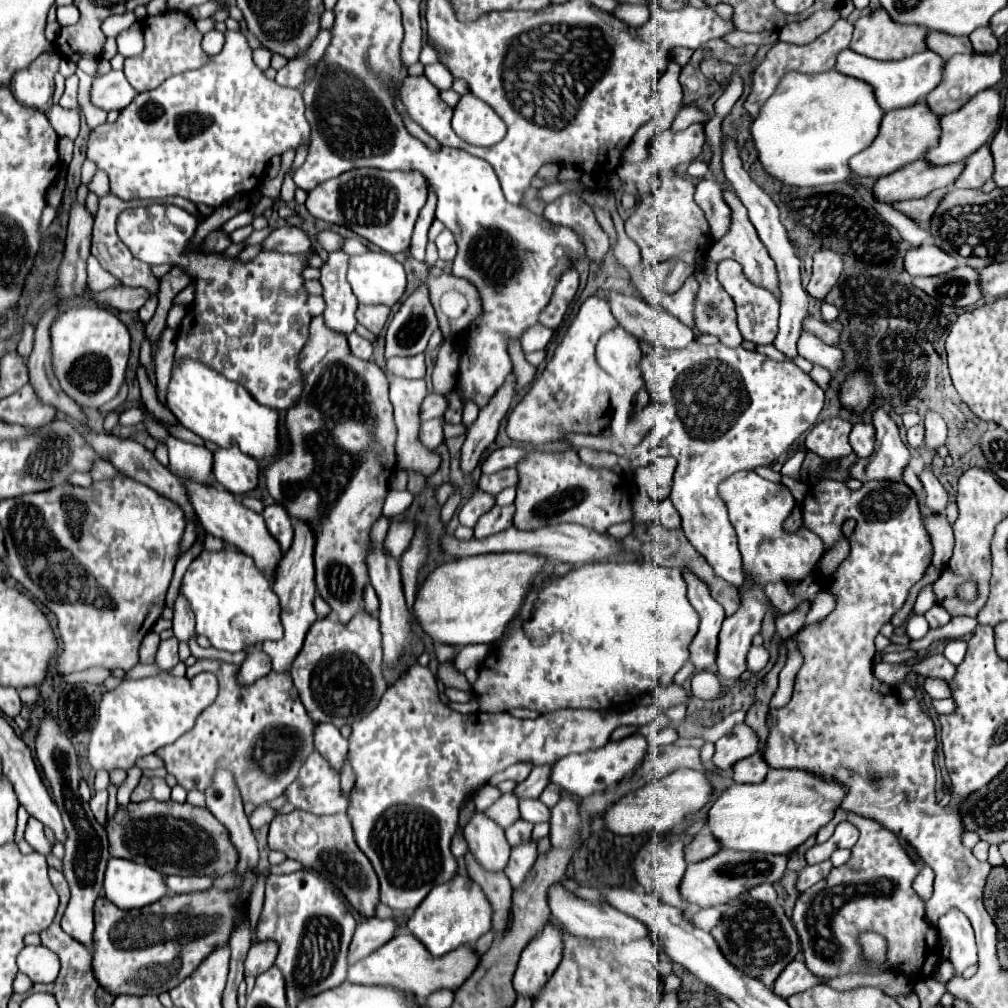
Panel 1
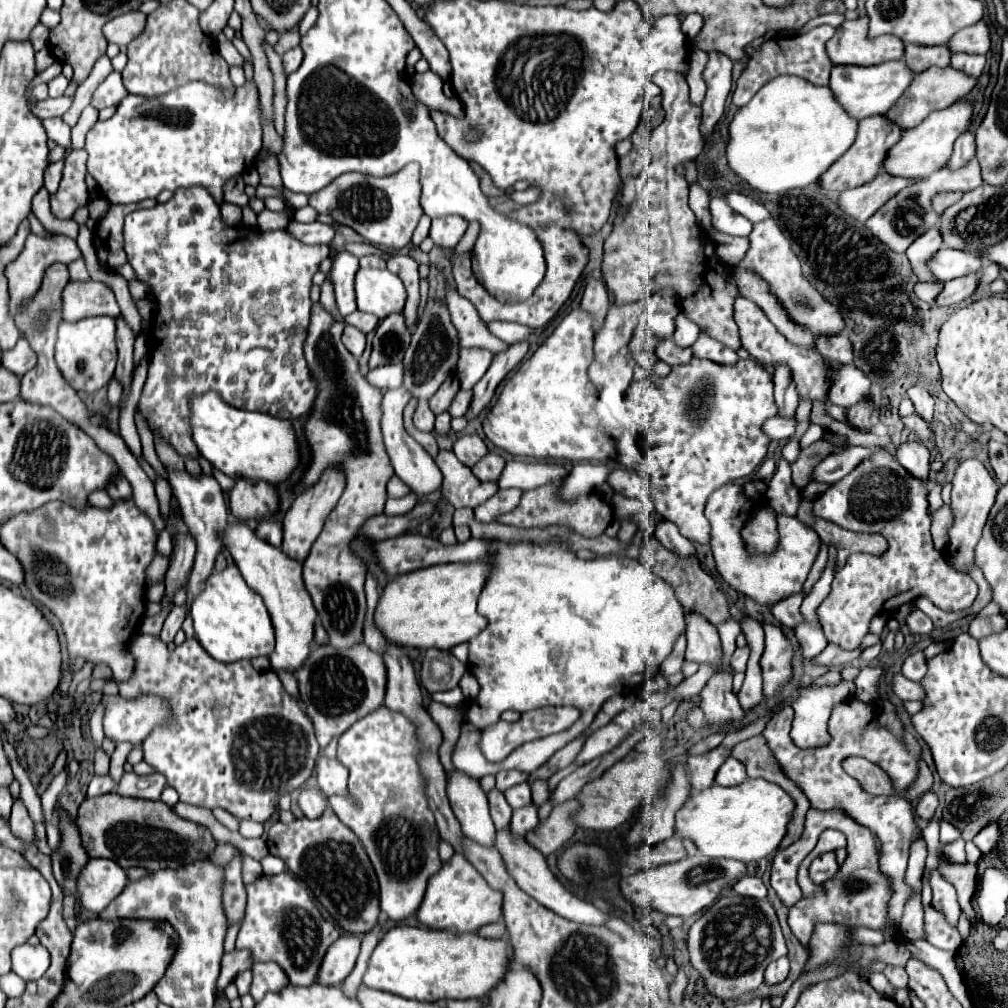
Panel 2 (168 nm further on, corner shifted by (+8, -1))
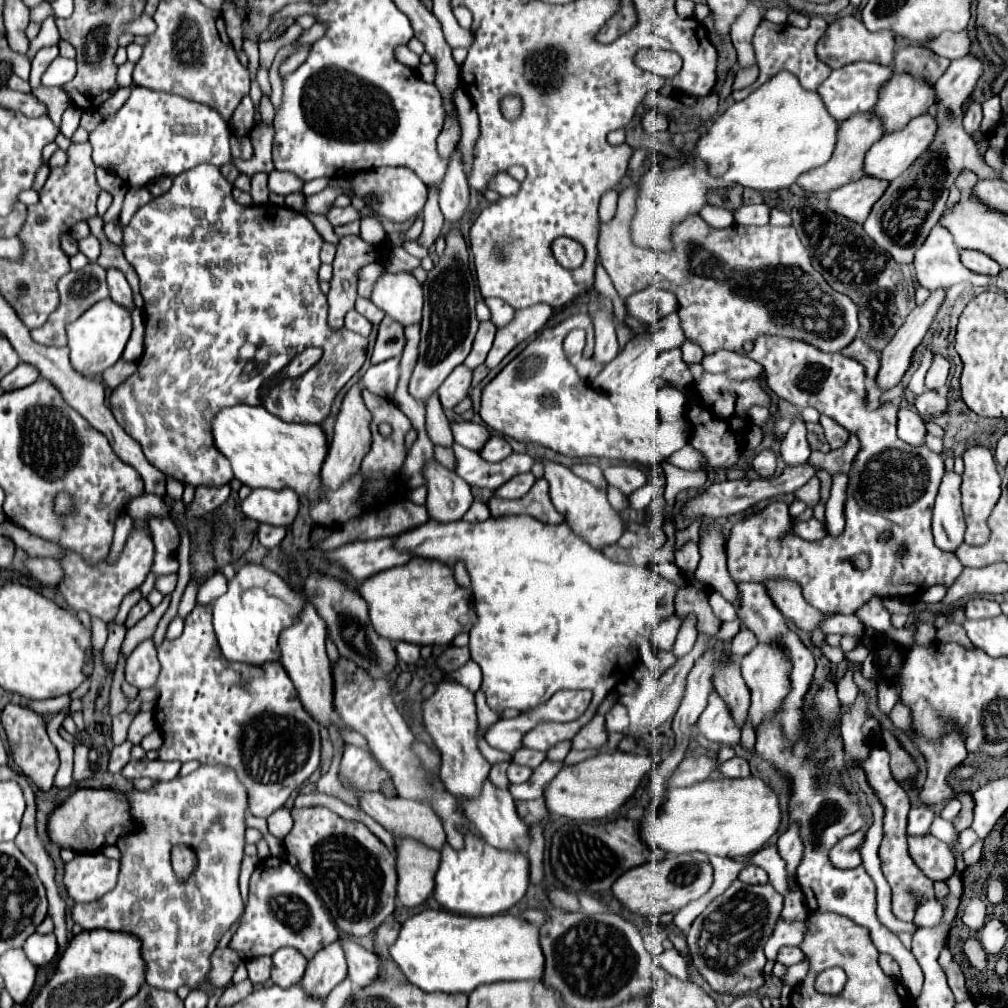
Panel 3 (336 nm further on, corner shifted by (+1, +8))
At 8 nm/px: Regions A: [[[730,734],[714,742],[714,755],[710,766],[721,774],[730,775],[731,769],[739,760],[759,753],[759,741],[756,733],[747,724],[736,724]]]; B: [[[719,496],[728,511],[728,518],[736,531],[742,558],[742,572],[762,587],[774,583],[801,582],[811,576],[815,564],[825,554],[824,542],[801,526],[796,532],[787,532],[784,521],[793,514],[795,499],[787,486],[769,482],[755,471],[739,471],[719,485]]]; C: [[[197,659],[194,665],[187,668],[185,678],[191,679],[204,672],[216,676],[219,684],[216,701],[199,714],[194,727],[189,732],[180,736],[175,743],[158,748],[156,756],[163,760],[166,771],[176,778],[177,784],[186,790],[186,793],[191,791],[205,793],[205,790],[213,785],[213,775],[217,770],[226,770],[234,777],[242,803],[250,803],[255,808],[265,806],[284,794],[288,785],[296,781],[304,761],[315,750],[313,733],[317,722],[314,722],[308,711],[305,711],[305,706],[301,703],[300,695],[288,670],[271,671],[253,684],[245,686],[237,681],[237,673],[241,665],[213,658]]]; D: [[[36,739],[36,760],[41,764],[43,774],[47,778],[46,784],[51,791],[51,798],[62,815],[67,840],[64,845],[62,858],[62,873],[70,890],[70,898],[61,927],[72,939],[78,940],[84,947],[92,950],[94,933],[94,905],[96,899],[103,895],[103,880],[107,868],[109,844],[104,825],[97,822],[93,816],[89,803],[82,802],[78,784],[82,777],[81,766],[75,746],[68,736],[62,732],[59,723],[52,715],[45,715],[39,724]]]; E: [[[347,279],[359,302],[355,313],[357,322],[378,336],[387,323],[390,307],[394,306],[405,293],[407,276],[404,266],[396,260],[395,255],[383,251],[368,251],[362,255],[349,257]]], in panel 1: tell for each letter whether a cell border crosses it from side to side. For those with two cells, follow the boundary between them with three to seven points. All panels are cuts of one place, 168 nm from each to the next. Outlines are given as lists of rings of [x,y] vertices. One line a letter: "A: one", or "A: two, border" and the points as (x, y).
A: one
B: one
C: one
D: one
E: two, border (359, 304), (382, 304), (389, 307)

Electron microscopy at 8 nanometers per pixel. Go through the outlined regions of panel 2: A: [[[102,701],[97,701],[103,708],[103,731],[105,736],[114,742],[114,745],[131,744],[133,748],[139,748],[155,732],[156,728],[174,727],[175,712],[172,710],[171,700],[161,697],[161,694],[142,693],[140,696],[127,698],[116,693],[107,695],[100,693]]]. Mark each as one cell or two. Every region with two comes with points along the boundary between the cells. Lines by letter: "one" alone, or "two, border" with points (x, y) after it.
A: one

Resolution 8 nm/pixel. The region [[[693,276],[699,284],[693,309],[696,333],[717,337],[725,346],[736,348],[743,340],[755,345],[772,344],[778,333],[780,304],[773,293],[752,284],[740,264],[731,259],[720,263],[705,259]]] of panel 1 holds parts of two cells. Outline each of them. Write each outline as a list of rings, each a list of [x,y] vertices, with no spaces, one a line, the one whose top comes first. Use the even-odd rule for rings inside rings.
[[[705,259],[702,265],[697,266],[697,270],[693,276],[699,284],[698,293],[696,295],[695,308],[693,309],[695,319],[696,333],[703,335],[711,335],[717,337],[725,346],[736,348],[742,344],[744,337],[737,325],[737,315],[734,300],[730,298],[726,290],[722,288],[717,279],[717,263],[710,262]]]
[[[731,259],[721,260],[720,263],[717,263],[717,279],[730,298],[734,300],[737,325],[744,340],[749,340],[755,345],[772,344],[778,333],[780,308],[779,301],[773,296],[773,293],[748,281],[741,265]]]

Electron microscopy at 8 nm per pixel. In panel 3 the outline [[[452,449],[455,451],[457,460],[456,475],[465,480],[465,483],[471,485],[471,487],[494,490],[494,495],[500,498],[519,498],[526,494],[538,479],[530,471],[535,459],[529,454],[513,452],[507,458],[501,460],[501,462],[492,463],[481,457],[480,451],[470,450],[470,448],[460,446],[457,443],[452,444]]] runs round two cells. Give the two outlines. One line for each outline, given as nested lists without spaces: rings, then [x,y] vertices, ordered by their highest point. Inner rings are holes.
[[[452,444],[457,460],[456,475],[471,487],[497,490],[518,474],[529,472],[535,459],[529,454],[511,453],[499,463],[481,457],[480,451]]]
[[[531,471],[518,474],[507,481],[506,484],[503,484],[502,487],[497,488],[497,490],[494,491],[494,495],[505,499],[519,498],[532,488],[537,479]]]

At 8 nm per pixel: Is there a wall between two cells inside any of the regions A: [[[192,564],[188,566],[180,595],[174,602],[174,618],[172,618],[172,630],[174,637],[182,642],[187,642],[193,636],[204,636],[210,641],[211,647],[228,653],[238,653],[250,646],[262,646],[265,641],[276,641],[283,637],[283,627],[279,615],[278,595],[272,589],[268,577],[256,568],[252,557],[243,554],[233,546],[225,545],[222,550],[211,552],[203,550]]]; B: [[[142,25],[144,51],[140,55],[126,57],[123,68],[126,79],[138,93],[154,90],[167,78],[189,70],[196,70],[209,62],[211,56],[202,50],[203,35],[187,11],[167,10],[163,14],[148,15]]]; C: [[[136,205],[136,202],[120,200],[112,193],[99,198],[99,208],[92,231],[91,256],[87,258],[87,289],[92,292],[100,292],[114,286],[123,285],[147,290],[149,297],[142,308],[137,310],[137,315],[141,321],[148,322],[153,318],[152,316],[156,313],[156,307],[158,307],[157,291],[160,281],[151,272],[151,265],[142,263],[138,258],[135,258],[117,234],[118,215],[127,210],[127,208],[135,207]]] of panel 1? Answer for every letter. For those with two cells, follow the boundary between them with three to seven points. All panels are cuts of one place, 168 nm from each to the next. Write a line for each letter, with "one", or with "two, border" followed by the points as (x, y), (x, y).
A: two, border (180, 594), (188, 600), (194, 617), (196, 635)
B: one
C: two, border (91, 256), (106, 270), (121, 284)

